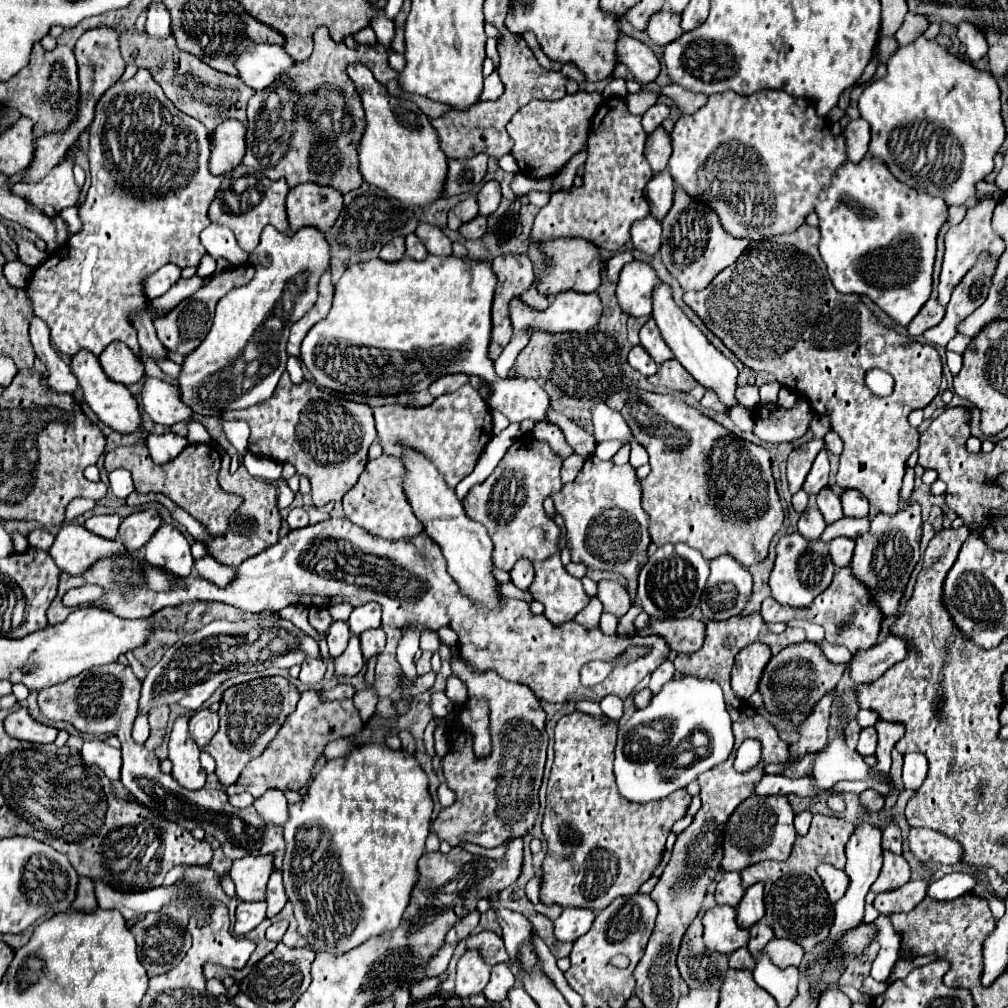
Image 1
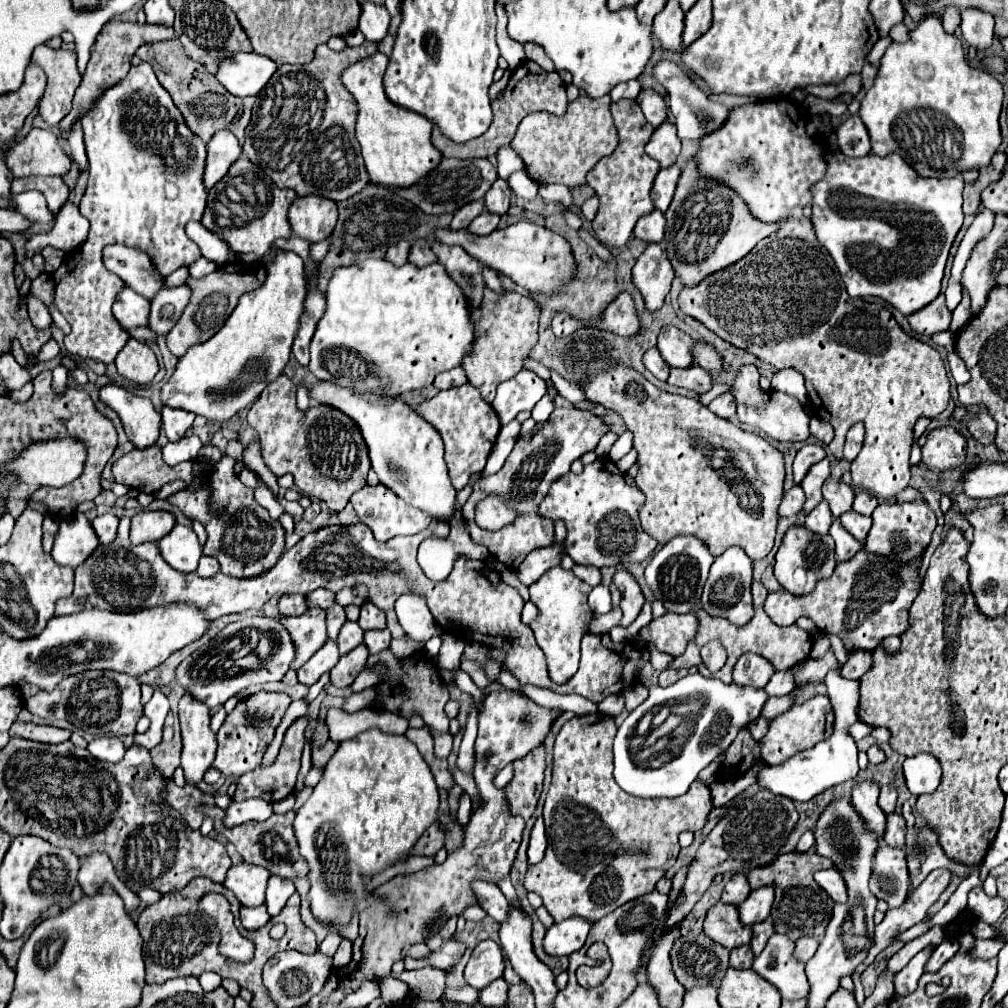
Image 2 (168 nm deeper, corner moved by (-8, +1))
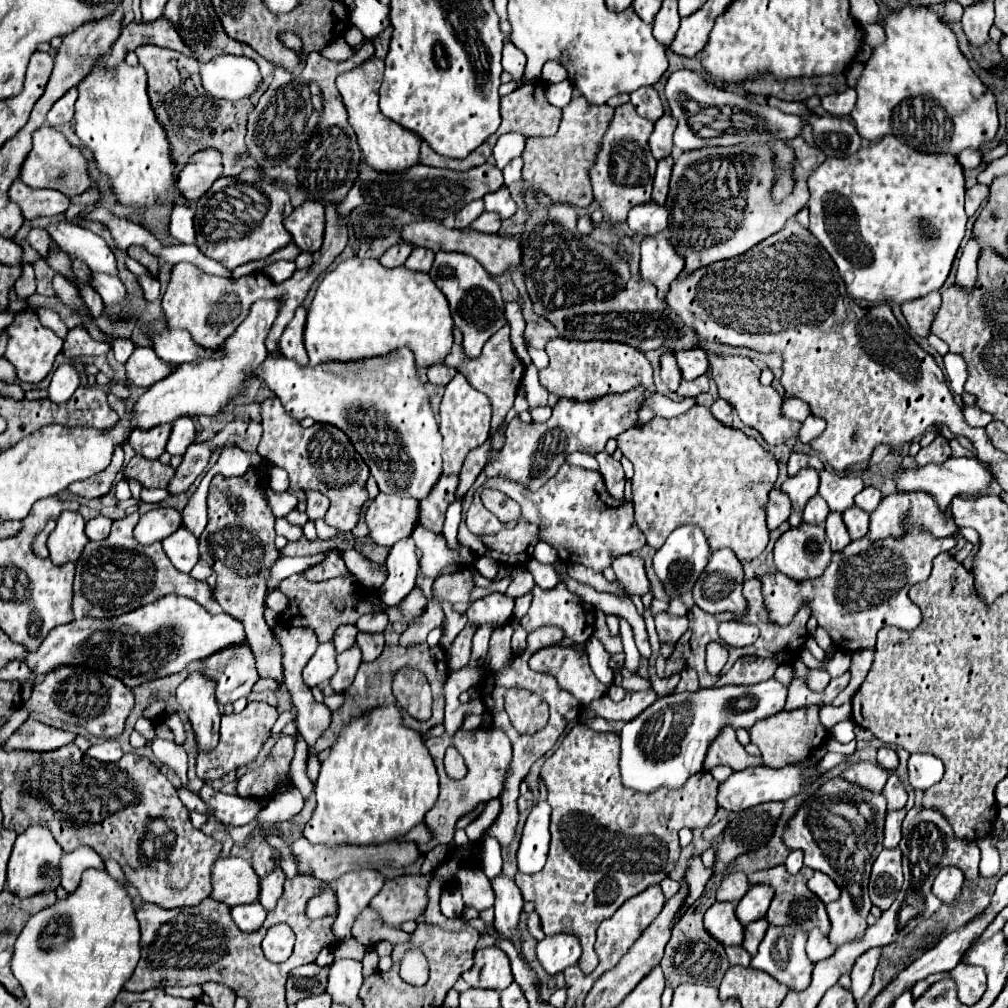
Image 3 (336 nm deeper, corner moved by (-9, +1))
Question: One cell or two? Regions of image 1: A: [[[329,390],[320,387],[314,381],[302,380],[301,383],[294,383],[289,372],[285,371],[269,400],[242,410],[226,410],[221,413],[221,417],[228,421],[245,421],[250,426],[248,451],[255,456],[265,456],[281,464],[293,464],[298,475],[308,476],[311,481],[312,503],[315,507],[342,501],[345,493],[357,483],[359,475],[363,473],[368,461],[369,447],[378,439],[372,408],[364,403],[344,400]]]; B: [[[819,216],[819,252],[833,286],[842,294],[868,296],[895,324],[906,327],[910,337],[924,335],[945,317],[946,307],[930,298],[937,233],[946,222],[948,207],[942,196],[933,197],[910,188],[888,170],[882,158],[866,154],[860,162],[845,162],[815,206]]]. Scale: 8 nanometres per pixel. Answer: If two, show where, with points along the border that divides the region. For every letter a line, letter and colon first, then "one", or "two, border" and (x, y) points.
A: one
B: two, border (929, 298), (917, 312), (906, 327)

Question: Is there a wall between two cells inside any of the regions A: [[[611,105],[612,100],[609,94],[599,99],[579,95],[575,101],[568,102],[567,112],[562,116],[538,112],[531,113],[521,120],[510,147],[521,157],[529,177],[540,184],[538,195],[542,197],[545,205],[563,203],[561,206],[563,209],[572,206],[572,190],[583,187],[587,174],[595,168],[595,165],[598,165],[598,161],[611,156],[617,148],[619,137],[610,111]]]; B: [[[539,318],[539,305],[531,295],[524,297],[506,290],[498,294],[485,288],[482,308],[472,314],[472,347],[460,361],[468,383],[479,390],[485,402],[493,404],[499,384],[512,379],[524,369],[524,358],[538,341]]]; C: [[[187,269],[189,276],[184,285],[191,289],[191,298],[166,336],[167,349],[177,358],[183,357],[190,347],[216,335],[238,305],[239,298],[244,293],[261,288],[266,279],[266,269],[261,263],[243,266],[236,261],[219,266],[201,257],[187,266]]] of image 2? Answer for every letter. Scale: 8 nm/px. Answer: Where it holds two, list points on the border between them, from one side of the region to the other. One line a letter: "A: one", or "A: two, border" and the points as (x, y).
A: two, border (540, 185), (559, 183), (571, 190)
B: one
C: two, border (218, 266), (205, 276), (199, 278), (189, 276)

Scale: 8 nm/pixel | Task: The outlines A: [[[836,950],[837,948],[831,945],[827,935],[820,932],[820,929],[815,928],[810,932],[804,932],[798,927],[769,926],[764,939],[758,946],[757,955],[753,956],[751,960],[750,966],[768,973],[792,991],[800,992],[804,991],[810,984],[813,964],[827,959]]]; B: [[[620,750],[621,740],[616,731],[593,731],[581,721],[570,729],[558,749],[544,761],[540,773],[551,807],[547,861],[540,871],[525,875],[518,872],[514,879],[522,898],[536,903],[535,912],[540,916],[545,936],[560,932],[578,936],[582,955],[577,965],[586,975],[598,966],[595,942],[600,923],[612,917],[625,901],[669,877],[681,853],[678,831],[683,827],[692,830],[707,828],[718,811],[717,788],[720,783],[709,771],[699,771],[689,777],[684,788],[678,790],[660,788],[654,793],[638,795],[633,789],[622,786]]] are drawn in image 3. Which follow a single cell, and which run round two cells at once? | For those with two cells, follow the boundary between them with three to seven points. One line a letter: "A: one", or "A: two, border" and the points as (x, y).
A: two, border (807, 932), (804, 949), (807, 958), (812, 964)
B: one

